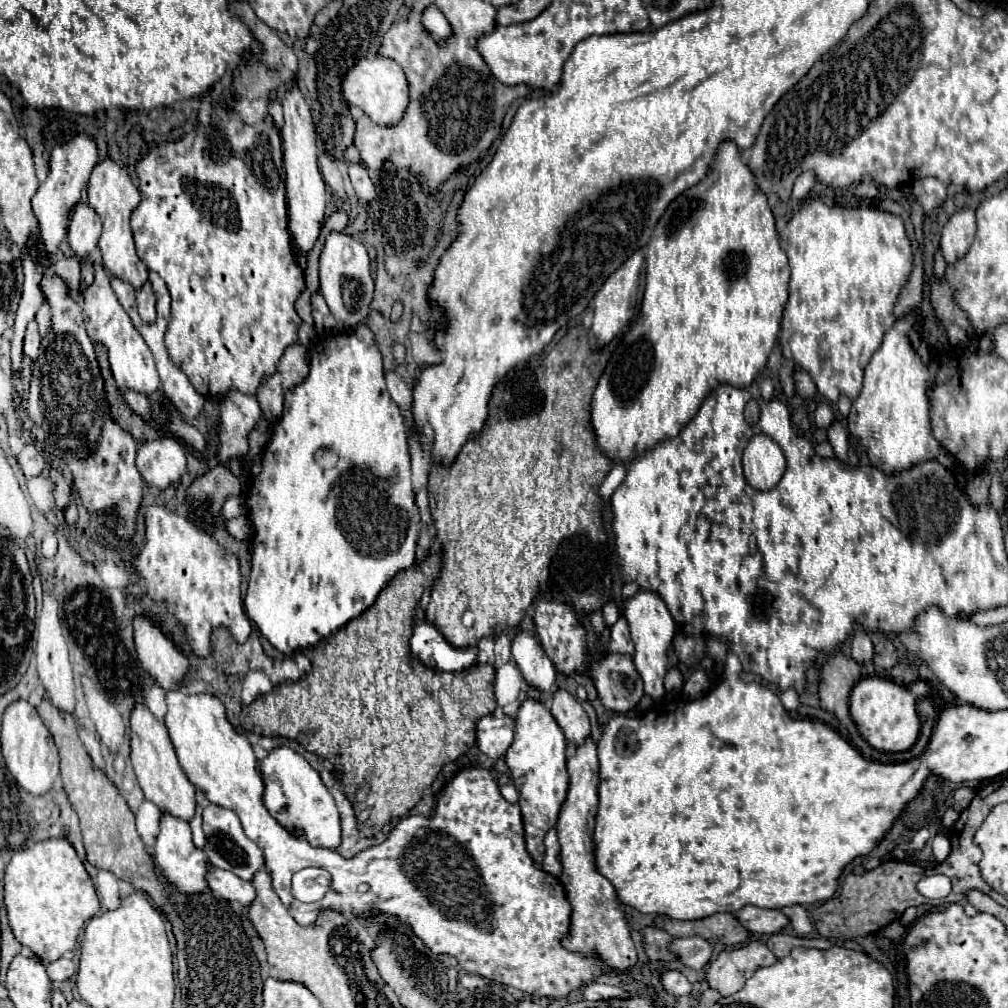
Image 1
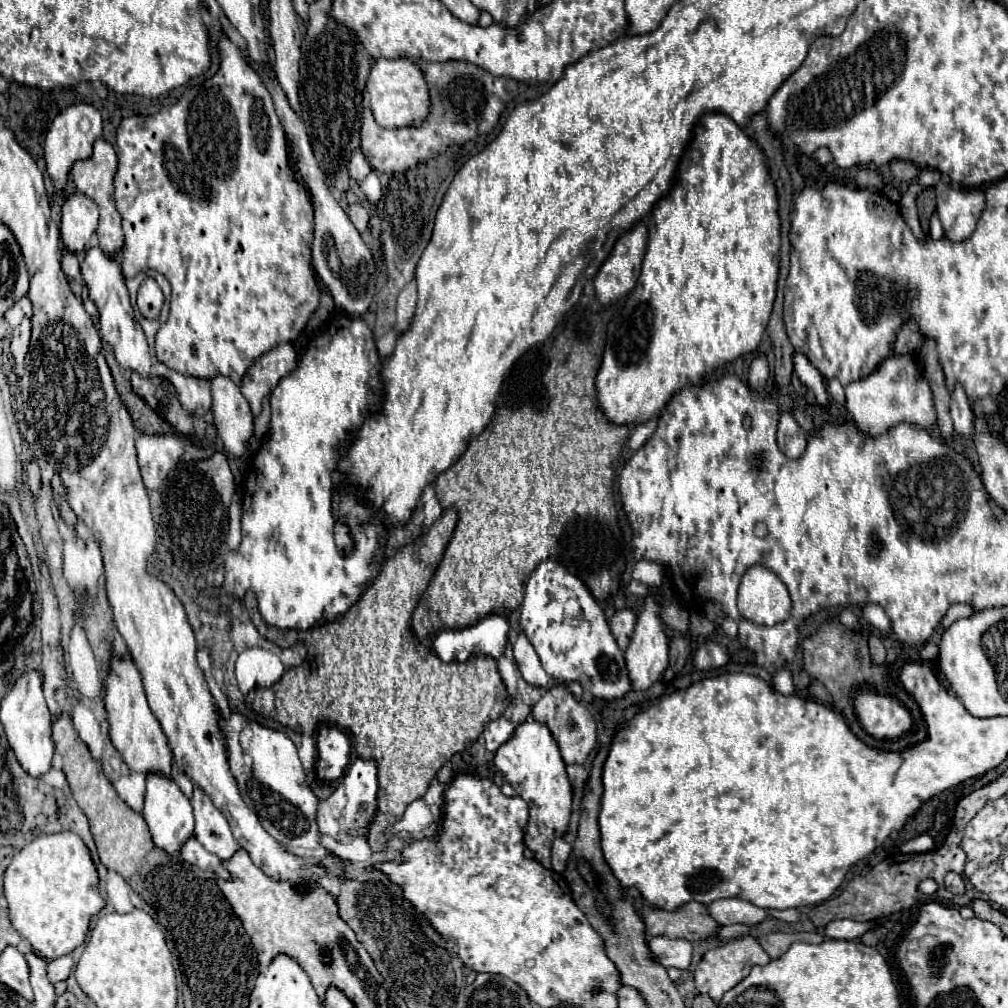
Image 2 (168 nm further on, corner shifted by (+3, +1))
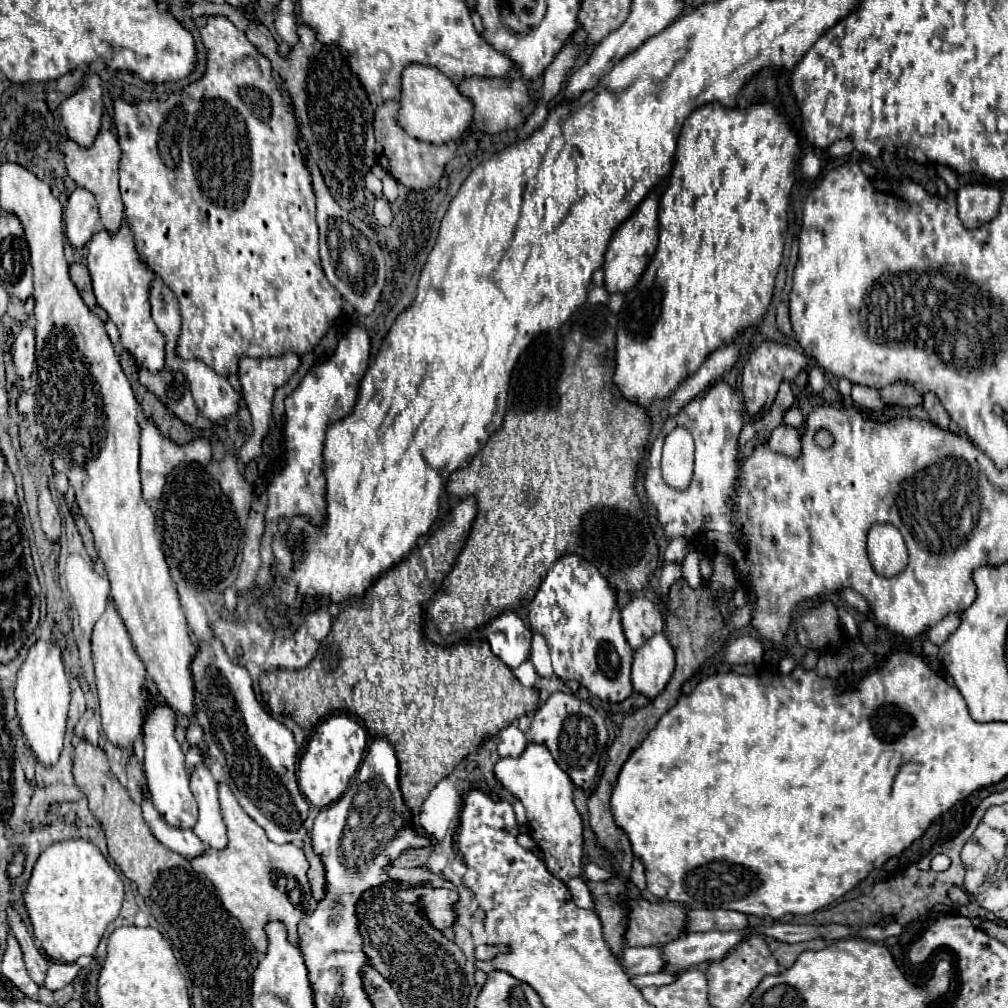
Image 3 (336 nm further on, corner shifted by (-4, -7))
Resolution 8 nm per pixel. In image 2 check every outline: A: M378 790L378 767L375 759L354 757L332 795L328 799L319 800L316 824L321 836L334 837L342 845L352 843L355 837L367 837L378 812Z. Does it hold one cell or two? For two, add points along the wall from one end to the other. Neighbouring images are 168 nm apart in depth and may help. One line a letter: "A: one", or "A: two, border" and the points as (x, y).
A: one

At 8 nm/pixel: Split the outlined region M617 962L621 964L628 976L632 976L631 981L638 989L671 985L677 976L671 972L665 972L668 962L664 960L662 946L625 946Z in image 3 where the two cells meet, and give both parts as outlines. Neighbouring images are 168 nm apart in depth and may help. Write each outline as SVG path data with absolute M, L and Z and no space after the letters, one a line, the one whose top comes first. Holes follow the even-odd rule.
M625 946L621 958L617 958L628 976L648 975L664 970L668 962L664 960L662 946Z
M661 970L659 973L632 976L631 981L638 987L638 989L651 986L663 987L675 982L676 976L676 974L671 972Z

